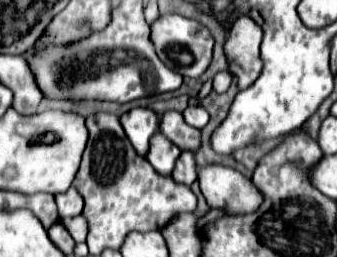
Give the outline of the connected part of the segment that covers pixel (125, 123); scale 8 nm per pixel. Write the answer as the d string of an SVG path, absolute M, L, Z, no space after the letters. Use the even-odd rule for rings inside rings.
M136 107L136 109L130 109L128 113L124 113L120 121L122 121L122 127L124 127L128 139L132 141L134 149L138 151L138 155L144 157L148 153L150 137L158 131L160 117L152 109Z

